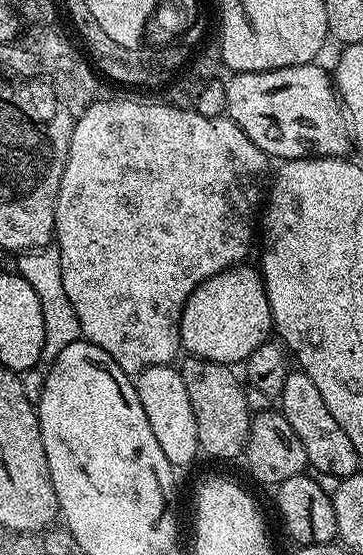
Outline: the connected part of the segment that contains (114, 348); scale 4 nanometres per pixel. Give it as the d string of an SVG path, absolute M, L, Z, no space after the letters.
M110 99L107 103L91 102L88 110L75 118L68 145L68 161L64 165L64 177L60 177L54 214L54 234L60 269L64 273L64 293L68 293L68 301L72 301L76 317L80 317L82 338L104 349L104 353L108 353L108 357L112 357L112 361L116 361L116 365L120 365L126 375L137 377L144 373L144 369L173 364L182 351L180 321L188 297L205 279L219 275L229 267L239 266L245 260L242 258L250 251L260 204L264 199L266 163L266 154L248 137L248 133L244 133L244 129L240 129L240 125L236 125L236 121L226 115L204 117L199 111L170 107L161 101L141 103L138 99Z

